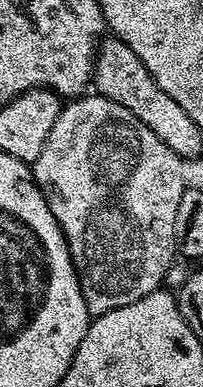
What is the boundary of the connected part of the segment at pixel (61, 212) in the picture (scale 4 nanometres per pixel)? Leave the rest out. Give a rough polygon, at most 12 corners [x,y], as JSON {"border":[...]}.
{"border":[[100,94],[31,167],[90,317],[166,283],[187,164]]}

